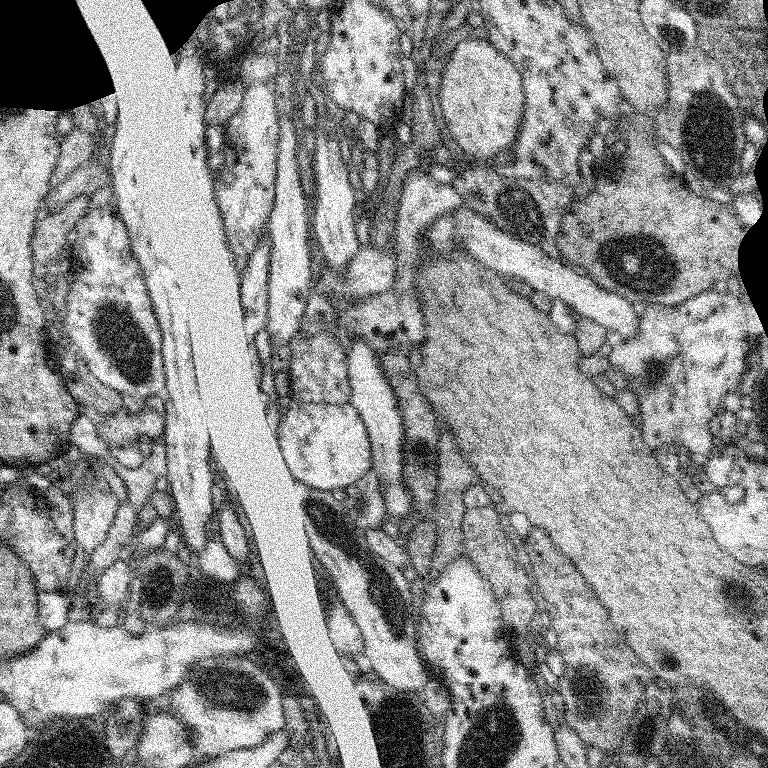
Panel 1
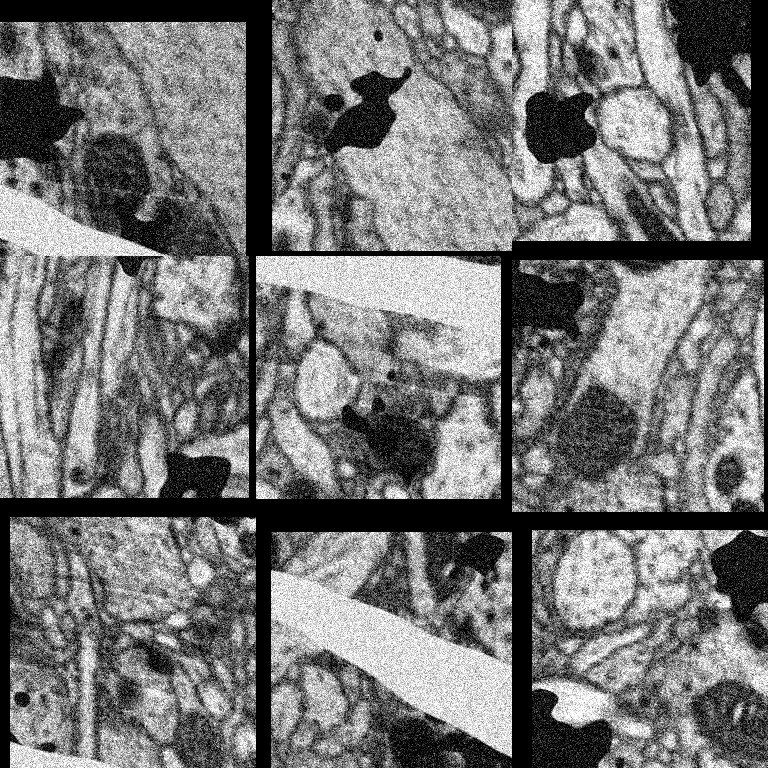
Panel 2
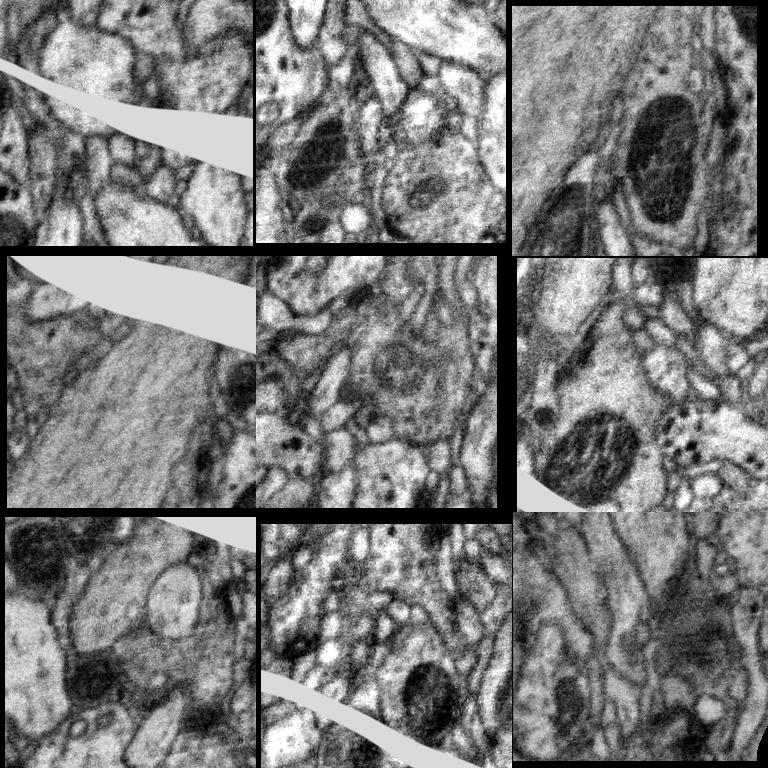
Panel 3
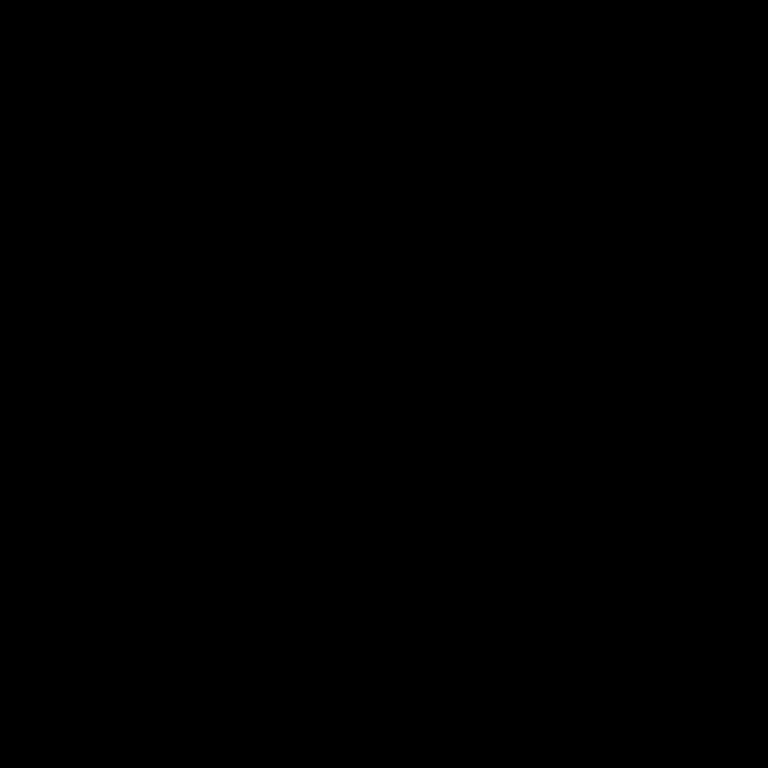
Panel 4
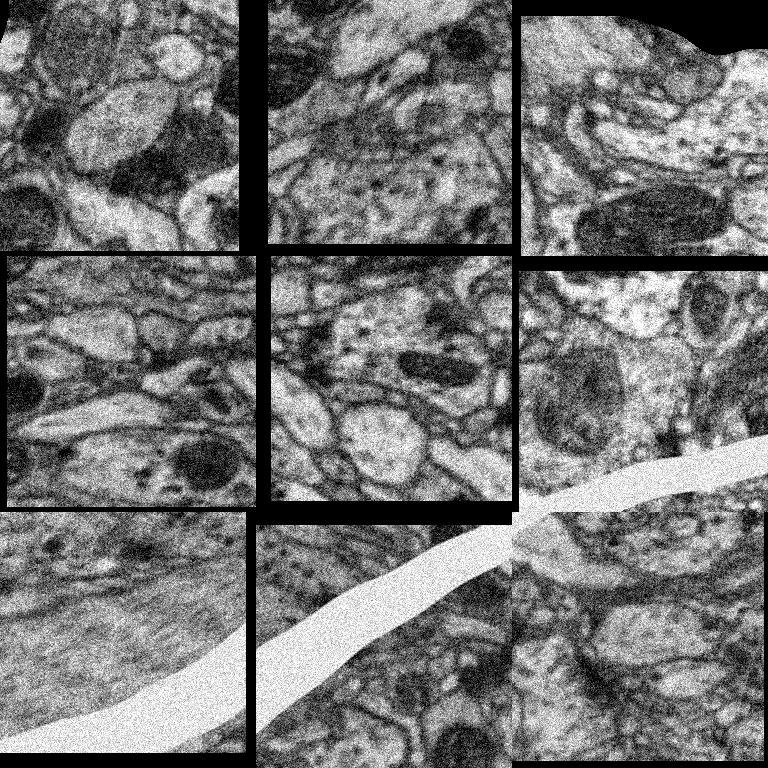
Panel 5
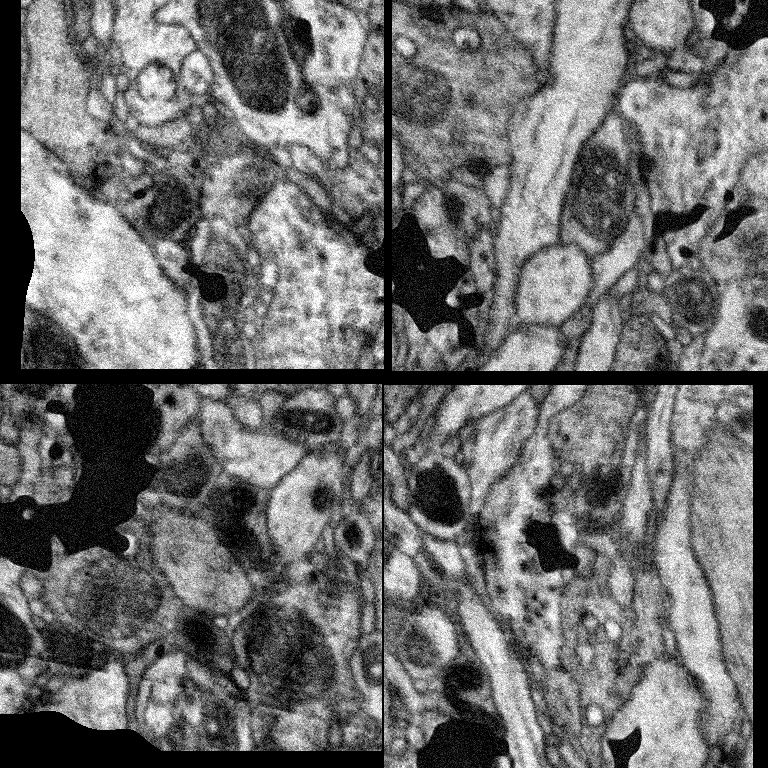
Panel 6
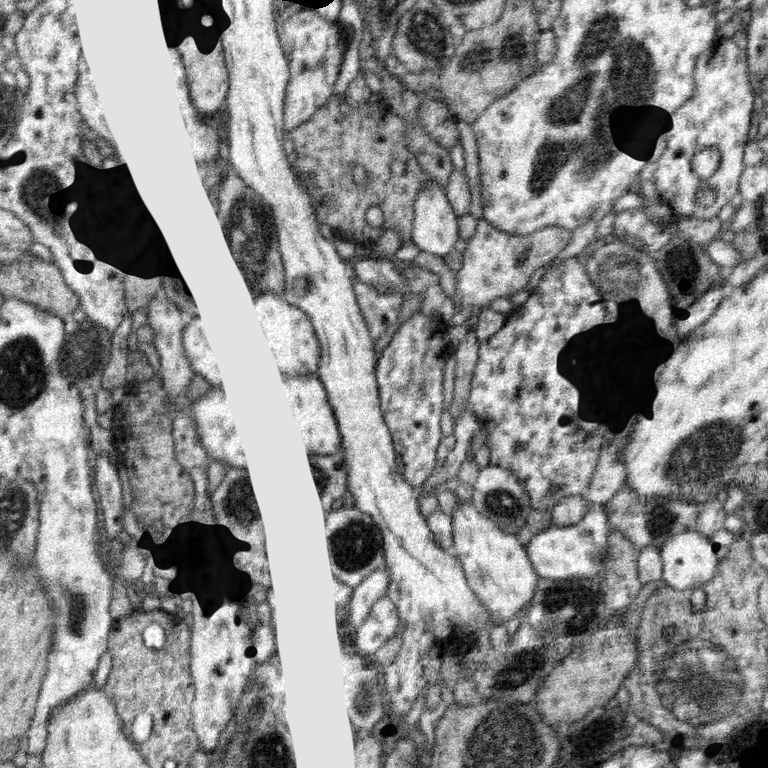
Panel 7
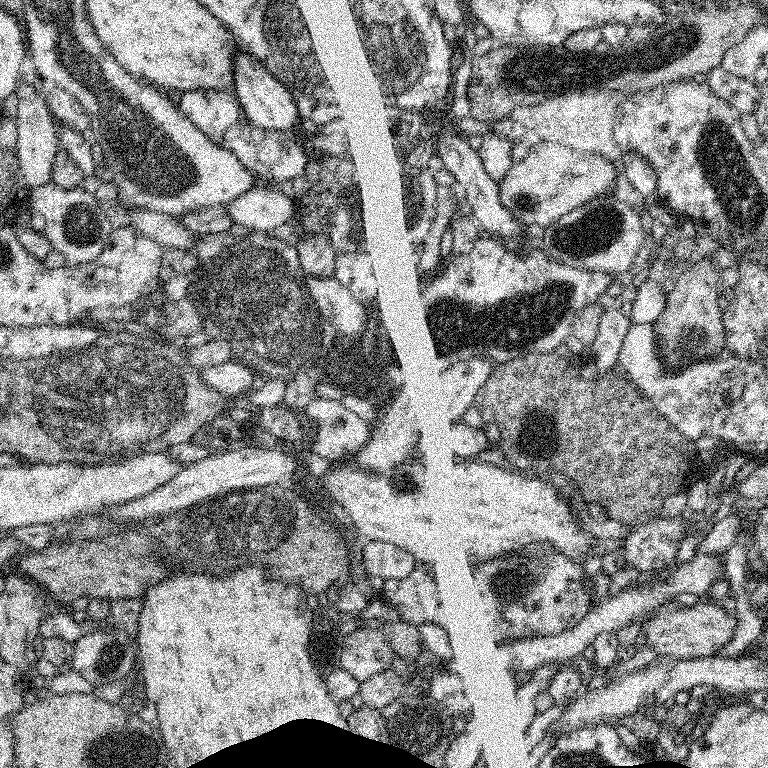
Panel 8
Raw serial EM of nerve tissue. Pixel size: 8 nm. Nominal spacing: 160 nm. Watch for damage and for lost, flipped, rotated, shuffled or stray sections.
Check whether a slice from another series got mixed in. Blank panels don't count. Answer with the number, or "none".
8

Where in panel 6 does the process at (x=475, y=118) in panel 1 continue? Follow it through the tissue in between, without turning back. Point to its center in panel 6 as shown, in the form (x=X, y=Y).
(x=661, y=17)

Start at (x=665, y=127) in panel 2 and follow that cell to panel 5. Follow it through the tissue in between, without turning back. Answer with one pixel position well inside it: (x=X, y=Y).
(x=385, y=447)

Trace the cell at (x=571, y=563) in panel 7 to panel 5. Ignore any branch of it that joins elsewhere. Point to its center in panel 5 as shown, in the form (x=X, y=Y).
(x=194, y=212)

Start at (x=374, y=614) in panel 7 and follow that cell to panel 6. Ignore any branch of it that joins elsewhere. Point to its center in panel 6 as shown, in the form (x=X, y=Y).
(x=400, y=581)

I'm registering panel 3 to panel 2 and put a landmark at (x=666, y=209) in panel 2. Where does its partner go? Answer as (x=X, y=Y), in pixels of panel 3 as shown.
(x=91, y=201)

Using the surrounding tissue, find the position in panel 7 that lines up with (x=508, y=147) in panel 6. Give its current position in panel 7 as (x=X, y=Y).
(x=329, y=220)

